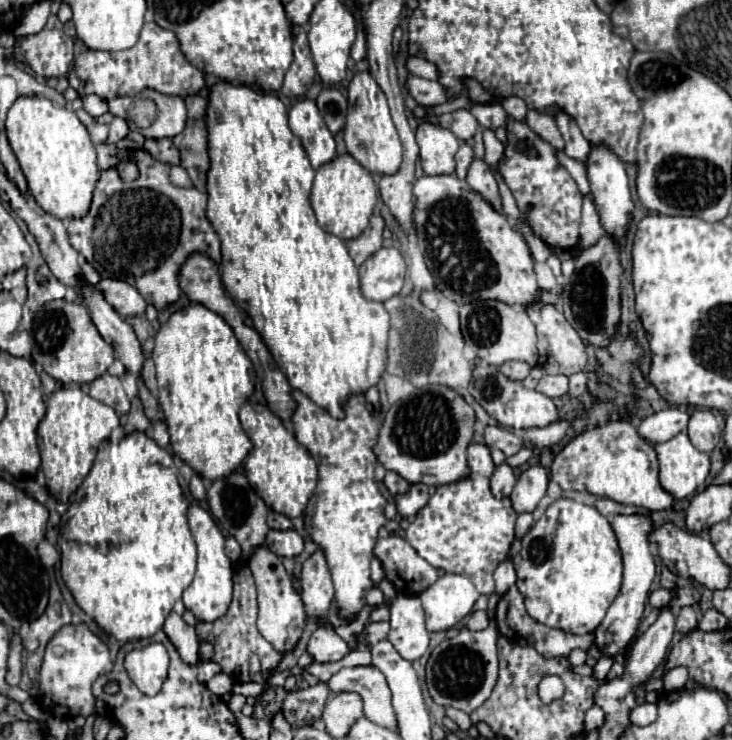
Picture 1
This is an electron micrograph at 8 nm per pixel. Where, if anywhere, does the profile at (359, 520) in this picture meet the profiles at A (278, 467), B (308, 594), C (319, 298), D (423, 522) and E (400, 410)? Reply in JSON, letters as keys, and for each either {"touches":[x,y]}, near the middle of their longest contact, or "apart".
{"A":{"touches":[315,463]},"B":{"touches":[329,571]},"C":{"touches":[323,407]},"D":"apart","E":{"touches":[375,443]}}

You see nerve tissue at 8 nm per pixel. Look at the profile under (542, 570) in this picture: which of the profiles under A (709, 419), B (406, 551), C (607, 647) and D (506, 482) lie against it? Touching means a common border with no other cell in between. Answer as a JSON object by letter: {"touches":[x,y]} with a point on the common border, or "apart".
{"A":"apart","B":"apart","C":{"touches":[622,574]},"D":"apart"}

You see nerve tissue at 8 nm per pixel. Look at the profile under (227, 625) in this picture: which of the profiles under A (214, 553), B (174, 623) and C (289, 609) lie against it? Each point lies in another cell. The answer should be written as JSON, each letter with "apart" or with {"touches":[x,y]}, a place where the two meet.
{"A":{"touches":[229,602]},"B":{"touches":[196,634]},"C":{"touches":[258,611]}}

